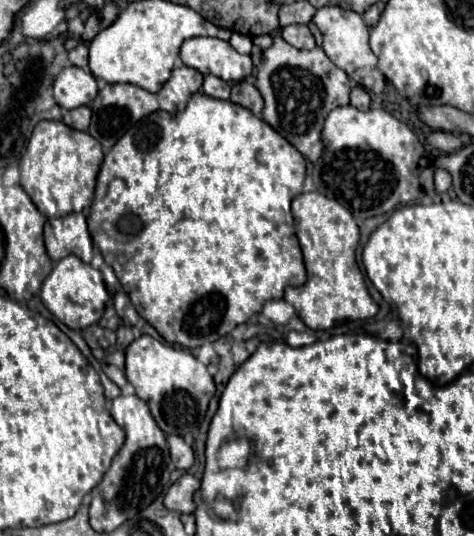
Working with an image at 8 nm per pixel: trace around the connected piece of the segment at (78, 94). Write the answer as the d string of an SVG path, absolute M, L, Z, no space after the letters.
M74 65L62 69L54 81L54 99L64 109L90 105L96 93L98 93L98 85L94 75Z

